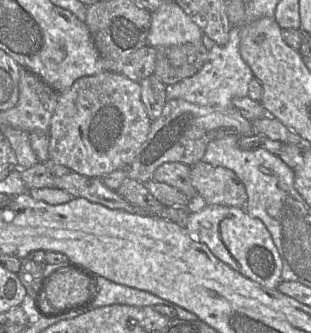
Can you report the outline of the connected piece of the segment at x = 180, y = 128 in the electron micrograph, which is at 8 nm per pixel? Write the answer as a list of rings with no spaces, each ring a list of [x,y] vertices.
[[[184,99],[167,100],[161,115],[151,122],[147,139],[132,162],[106,174],[102,181],[108,188],[117,190],[127,178],[145,183],[152,179],[155,170],[166,162],[181,162],[191,166],[202,159],[212,140],[225,135],[254,135],[252,123],[233,106],[214,108]]]

